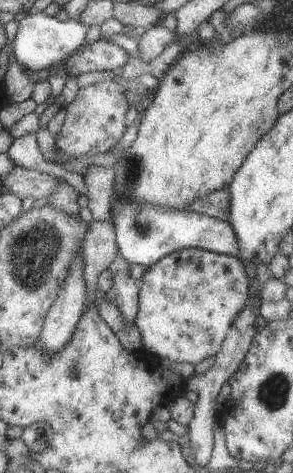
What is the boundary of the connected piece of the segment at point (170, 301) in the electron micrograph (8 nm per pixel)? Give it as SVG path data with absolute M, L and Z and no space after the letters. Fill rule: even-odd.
M182 248L151 265L139 282L138 313L134 322L142 338L143 348L171 362L199 364L216 356L239 313L250 297L251 284L243 263L235 256L227 256L201 250Z

